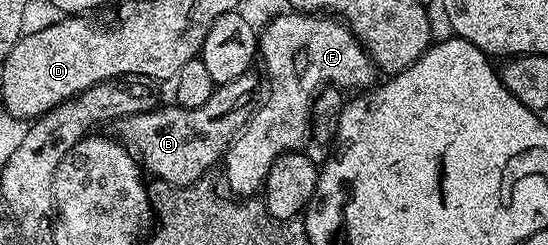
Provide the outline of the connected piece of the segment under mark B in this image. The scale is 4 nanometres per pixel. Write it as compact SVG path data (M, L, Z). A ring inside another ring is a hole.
M249 72L238 80L230 80L230 84L217 86L215 92L210 96L210 100L206 100L206 104L202 104L202 108L182 108L169 104L169 106L161 105L155 110L147 110L145 114L131 114L125 118L117 118L111 123L110 129L113 130L111 133L114 135L115 141L119 142L121 146L125 146L149 175L152 173L154 177L169 182L166 183L169 187L191 186L199 183L202 179L200 177L215 162L217 165L223 159L224 152L231 145L233 138L240 133L249 118L252 117L254 109L252 97L256 94L254 75L255 73Z

